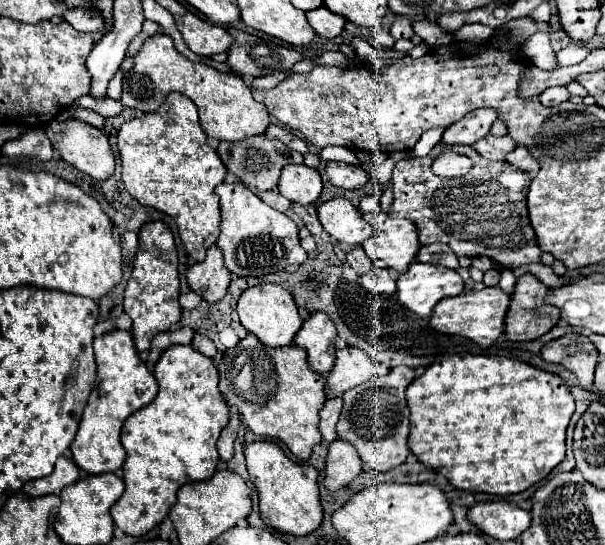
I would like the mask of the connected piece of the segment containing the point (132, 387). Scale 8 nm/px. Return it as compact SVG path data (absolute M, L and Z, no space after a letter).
M113 330L97 336L93 340L93 348L97 360L97 382L87 400L77 436L71 442L71 456L81 470L89 474L103 474L117 472L123 466L127 450L121 444L121 426L133 412L153 402L157 394L157 380L139 360L131 332Z

